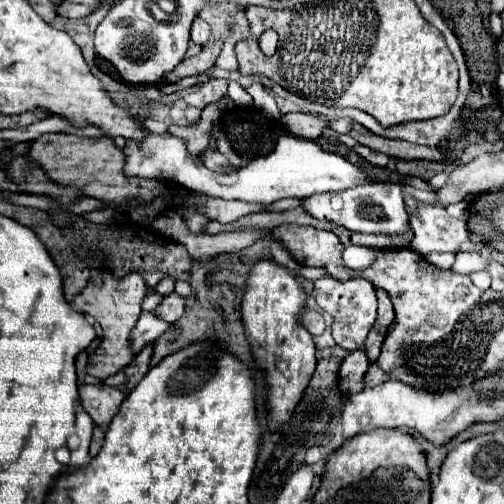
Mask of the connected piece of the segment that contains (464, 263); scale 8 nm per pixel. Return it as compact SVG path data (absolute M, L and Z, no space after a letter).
M459 252L457 260L453 264L453 270L457 274L469 274L473 270L485 270L485 260L479 252Z

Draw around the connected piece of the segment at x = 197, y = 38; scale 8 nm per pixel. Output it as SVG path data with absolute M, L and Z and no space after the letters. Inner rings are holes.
M205 20L193 22L193 28L191 28L191 40L193 40L195 44L205 46L207 40L209 40L209 36L211 36L211 28L209 28L209 24L207 24Z

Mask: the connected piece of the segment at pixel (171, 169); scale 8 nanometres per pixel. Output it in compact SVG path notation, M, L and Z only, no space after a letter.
M149 132L143 142L127 140L123 152L125 152L125 176L137 176L137 178L165 176L177 180L187 190L223 200L273 204L281 198L307 198L317 192L337 192L353 188L357 184L373 182L363 174L361 168L353 166L339 154L323 150L319 144L305 138L295 138L291 134L283 134L267 156L251 160L247 166L243 166L243 170L235 174L217 174L205 168L195 156L189 156L183 140L169 136L167 132L165 134Z

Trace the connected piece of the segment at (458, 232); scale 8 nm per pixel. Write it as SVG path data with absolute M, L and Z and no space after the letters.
M405 194L405 206L411 212L411 226L415 238L411 250L417 250L421 256L429 252L459 252L459 246L467 240L469 230L465 220L445 218L447 210L433 204L421 204Z

